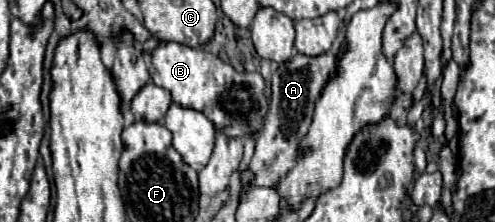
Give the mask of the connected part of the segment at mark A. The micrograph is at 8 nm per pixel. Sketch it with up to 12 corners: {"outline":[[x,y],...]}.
{"outline":[[335,51],[295,53],[273,73],[251,161],[275,185],[297,165]]}

